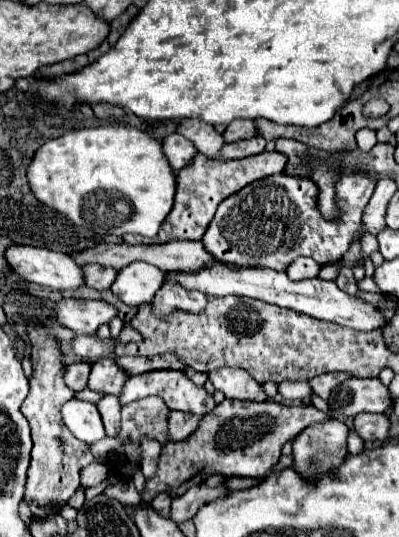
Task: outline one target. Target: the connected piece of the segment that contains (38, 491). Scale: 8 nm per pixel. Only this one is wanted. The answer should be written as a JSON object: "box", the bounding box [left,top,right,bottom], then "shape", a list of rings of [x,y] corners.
{"box":[22,328,94,518],"shape":[[[28,328],[28,336],[32,342],[34,374],[30,378],[30,394],[22,404],[22,414],[32,428],[34,448],[32,448],[32,460],[28,468],[24,498],[30,504],[30,510],[34,516],[48,518],[52,514],[58,514],[74,496],[74,492],[80,488],[78,472],[80,468],[92,464],[94,456],[88,456],[88,444],[74,438],[62,422],[60,408],[64,402],[68,402],[74,396],[74,392],[64,384],[64,378],[60,376],[64,366],[62,366],[62,354],[58,350],[54,336],[50,336],[42,328]]]}

